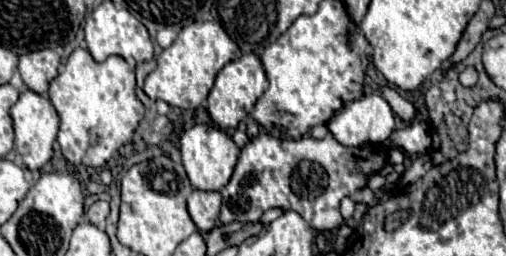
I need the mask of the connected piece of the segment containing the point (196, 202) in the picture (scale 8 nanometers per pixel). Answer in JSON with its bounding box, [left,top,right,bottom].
[188,189,222,233]

